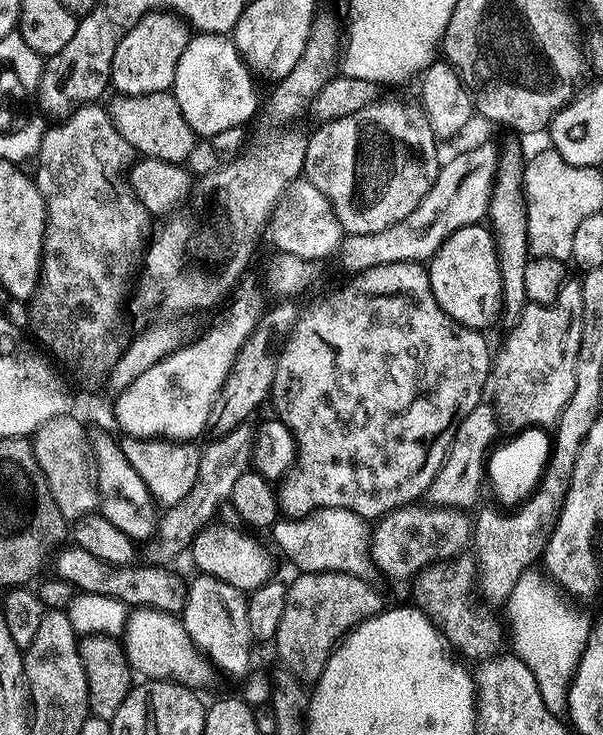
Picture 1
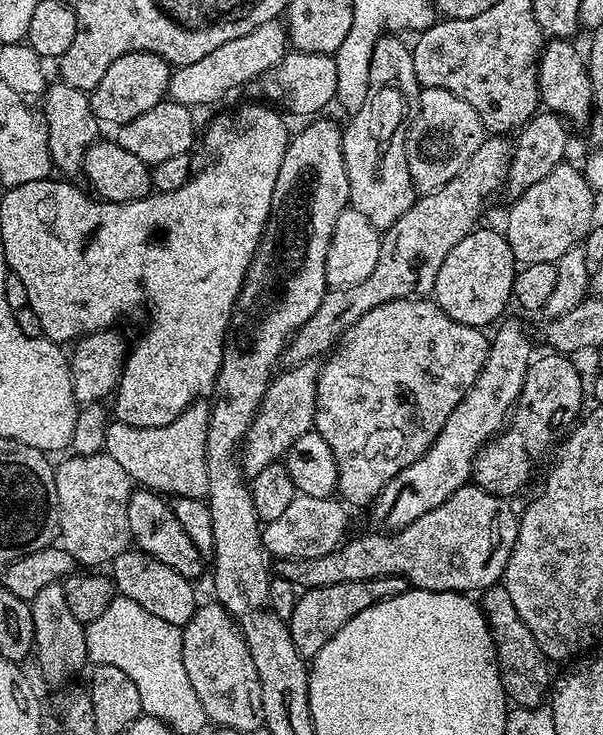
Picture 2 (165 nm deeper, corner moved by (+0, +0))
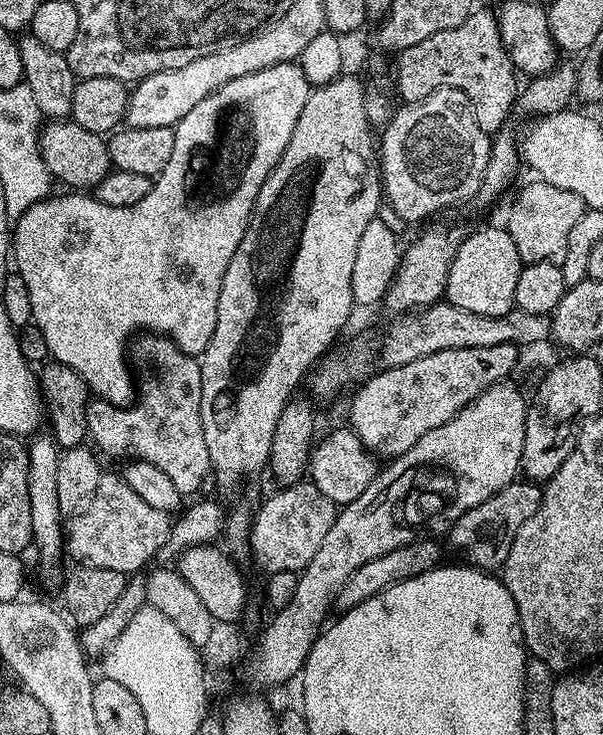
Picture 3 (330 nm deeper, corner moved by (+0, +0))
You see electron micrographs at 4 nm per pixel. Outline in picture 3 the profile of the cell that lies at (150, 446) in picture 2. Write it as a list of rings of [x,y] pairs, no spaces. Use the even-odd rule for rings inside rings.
[[[140,334],[131,341],[130,360],[138,373],[138,399],[126,408],[93,399],[86,410],[91,443],[108,456],[128,456],[124,458],[158,466],[182,494],[198,491],[212,472],[200,417],[202,370],[199,359],[191,352],[183,352],[166,336]]]

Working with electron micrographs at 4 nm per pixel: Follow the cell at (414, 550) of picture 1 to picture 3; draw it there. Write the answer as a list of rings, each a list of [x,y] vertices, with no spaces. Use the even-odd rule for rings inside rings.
[[[510,483],[498,490],[498,494],[486,498],[486,502],[474,506],[474,510],[466,510],[466,514],[462,514],[462,518],[458,518],[458,522],[448,529],[446,539],[452,543],[453,550],[460,555],[457,557],[463,563],[490,573],[503,569],[518,530],[522,530],[522,526],[534,518],[543,498],[544,489],[539,483],[520,483]]]

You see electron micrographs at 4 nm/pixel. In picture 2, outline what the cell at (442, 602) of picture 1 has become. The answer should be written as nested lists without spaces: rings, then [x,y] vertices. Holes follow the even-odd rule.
[[[503,586],[485,588],[482,593],[482,607],[484,617],[488,619],[488,626],[492,630],[492,641],[496,647],[496,661],[500,667],[504,693],[517,708],[541,707],[550,692],[548,657],[542,654],[538,642],[534,642],[534,634],[530,634],[526,622],[522,622],[518,610],[514,610],[514,602],[510,599],[510,594],[506,594]]]

